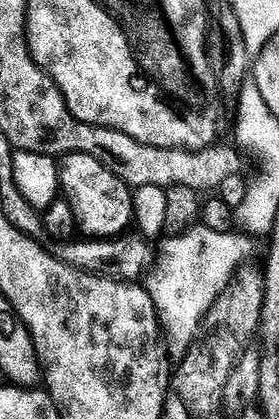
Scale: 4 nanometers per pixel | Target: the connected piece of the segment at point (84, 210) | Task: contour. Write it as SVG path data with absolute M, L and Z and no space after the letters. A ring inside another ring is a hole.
M68 153L61 161L61 185L71 196L71 205L75 208L75 217L79 220L79 225L84 229L88 238L118 238L126 234L127 229L132 227L135 221L134 199L135 194L132 186L121 178L111 169L106 169L97 159L93 159L84 153Z

